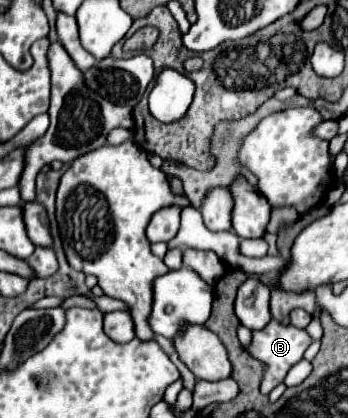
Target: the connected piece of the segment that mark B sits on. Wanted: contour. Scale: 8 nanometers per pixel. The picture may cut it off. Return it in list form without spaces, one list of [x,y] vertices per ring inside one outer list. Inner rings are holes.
[[[272,318],[262,330],[254,330],[252,332],[252,340],[250,344],[244,348],[248,350],[248,354],[256,360],[260,360],[266,368],[264,368],[264,376],[262,376],[262,382],[260,382],[260,392],[262,394],[268,394],[270,390],[274,390],[278,384],[284,382],[288,370],[302,360],[302,354],[306,352],[306,348],[312,344],[312,338],[308,336],[306,330],[300,330],[300,328],[294,328],[290,324],[282,324],[278,322],[276,318]],[[254,338],[256,338],[256,344],[254,344]]]

